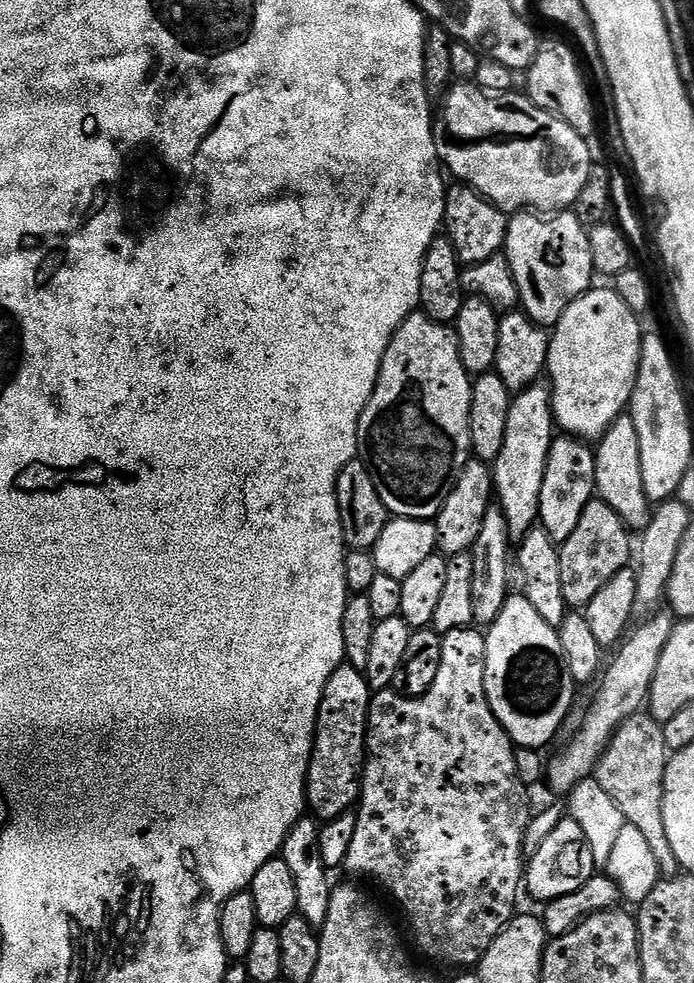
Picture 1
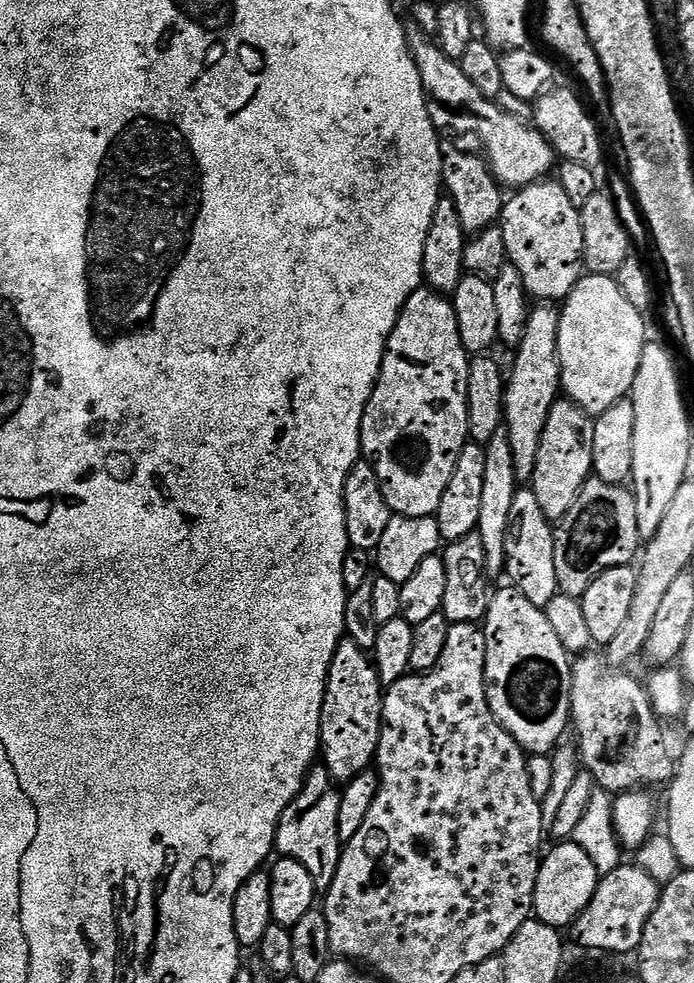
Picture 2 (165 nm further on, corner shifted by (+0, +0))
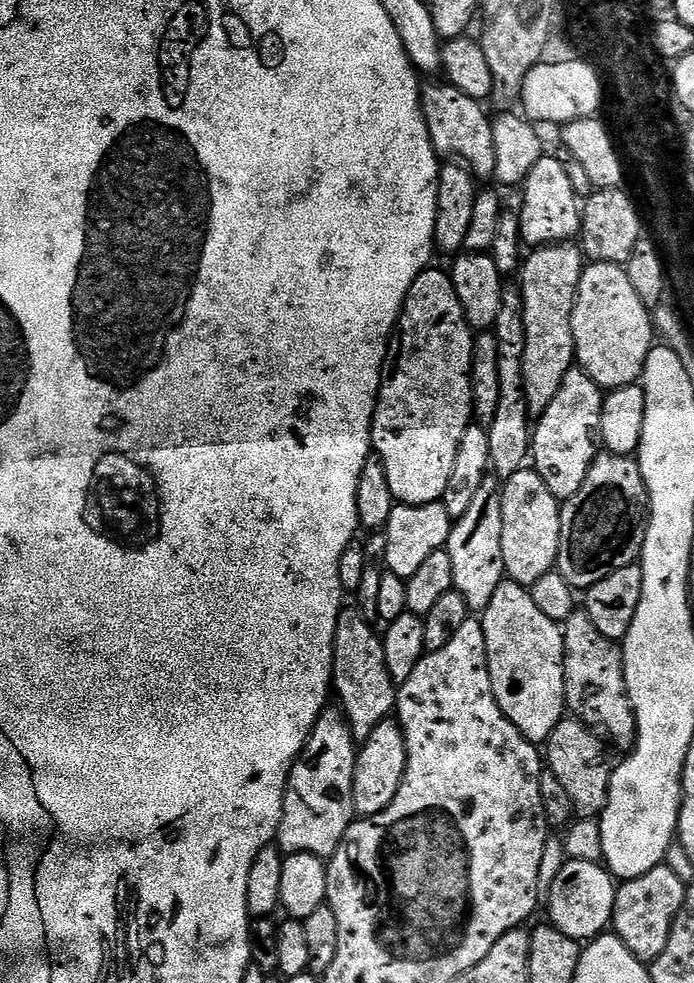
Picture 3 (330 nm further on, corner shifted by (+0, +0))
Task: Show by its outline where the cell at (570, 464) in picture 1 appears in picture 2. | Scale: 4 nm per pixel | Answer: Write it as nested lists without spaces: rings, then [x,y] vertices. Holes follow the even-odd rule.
[[[557,398],[550,418],[546,418],[546,430],[542,430],[530,487],[550,521],[559,522],[568,513],[570,506],[574,506],[574,498],[578,498],[582,486],[593,475],[595,425],[595,419],[586,410],[567,398]]]

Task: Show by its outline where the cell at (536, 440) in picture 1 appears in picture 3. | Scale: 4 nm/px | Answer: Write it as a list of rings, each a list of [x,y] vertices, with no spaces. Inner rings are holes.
[[[575,243],[549,244],[529,251],[518,273],[518,287],[524,299],[526,318],[526,354],[522,370],[526,378],[528,415],[539,418],[562,390],[562,378],[574,367],[576,343],[572,315],[580,276],[586,267],[586,257]]]

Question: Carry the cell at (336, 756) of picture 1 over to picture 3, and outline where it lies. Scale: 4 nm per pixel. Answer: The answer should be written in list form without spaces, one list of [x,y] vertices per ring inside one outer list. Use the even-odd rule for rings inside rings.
[[[345,607],[338,618],[338,626],[334,630],[334,654],[332,655],[332,688],[338,699],[339,707],[344,710],[344,717],[352,731],[353,738],[358,742],[366,741],[374,730],[393,715],[396,707],[397,685],[390,678],[390,670],[386,670],[386,654],[384,641],[379,631],[372,629],[372,624],[359,607]]]

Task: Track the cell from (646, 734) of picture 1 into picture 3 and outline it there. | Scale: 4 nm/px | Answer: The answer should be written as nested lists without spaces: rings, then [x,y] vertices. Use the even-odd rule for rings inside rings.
[[[577,610],[569,620],[563,621],[564,634],[564,698],[566,708],[573,717],[579,718],[593,729],[599,730],[609,741],[628,750],[636,743],[636,711],[628,697],[628,687],[624,681],[624,653],[615,640],[598,634],[598,626],[590,622],[587,612]]]

